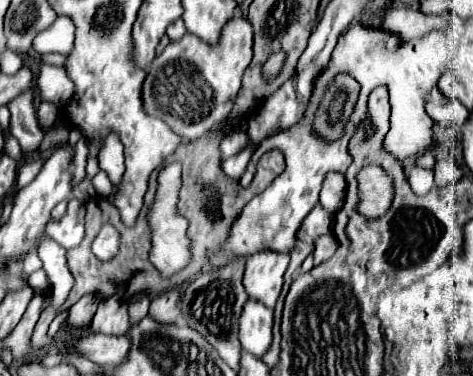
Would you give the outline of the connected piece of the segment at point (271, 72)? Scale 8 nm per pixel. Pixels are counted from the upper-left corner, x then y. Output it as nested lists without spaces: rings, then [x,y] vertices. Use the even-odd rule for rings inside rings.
[[[274,53],[274,55],[270,55],[268,61],[264,63],[264,71],[262,71],[264,77],[274,77],[274,75],[278,75],[280,69],[282,69],[284,59],[286,59],[284,53]]]

